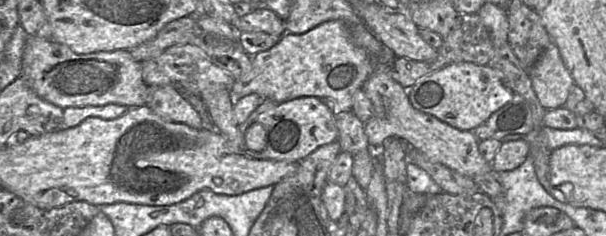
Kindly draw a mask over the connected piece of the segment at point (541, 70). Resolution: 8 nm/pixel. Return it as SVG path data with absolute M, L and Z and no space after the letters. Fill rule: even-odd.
M550 42L529 70L533 89L546 109L563 107L575 84L554 42Z

